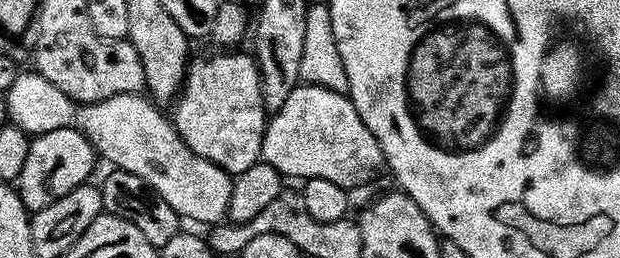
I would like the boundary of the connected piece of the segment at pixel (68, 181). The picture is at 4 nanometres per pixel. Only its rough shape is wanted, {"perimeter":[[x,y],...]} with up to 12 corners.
{"perimeter":[[78,130],[31,137],[16,183],[31,212],[91,181]]}

